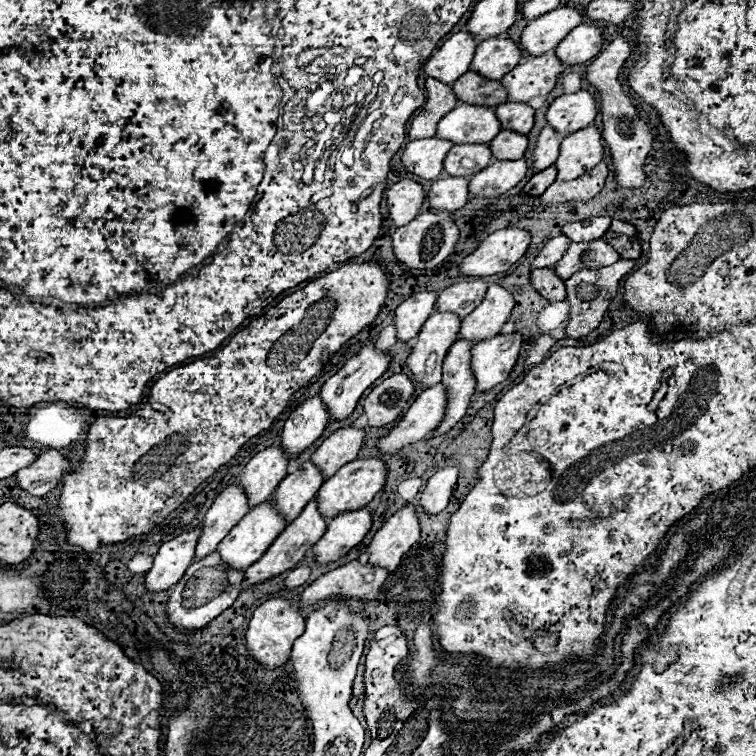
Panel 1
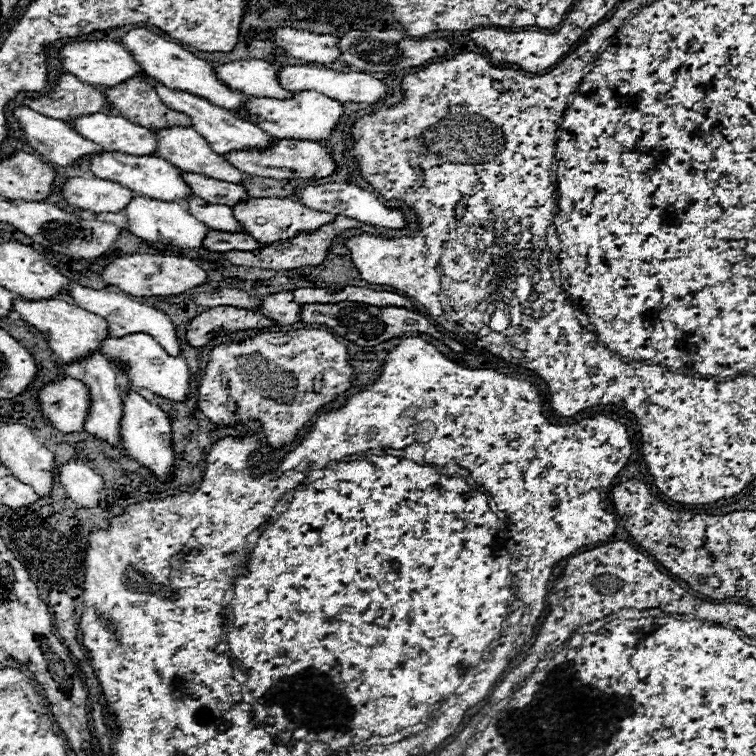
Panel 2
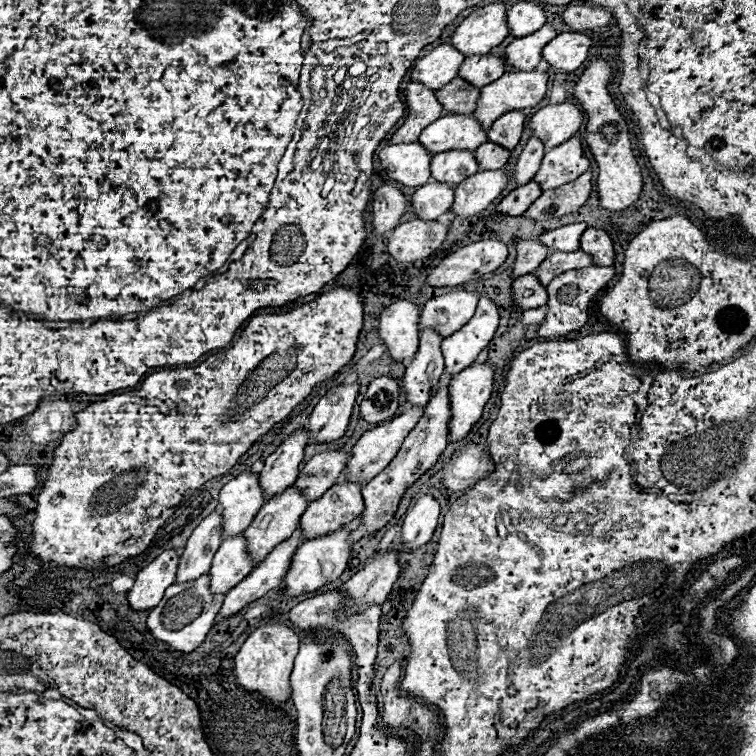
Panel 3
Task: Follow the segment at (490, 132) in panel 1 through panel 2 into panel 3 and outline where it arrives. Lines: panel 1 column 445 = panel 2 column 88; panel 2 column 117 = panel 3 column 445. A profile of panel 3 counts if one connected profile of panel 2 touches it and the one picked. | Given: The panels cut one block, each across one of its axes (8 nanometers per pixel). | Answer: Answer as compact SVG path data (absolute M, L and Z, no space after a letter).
M448 114L426 126L418 140L434 154L448 152L448 148L472 148L474 152L488 136L472 114Z

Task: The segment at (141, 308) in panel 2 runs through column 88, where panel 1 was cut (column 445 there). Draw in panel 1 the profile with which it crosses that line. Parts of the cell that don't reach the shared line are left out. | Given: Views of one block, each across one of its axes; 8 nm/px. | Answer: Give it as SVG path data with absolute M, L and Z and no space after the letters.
M482 280L458 282L454 286L448 286L438 294L434 312L456 312L460 318L464 318L468 316L468 312L472 312L472 308L476 308L476 304L480 304L486 288L488 286Z

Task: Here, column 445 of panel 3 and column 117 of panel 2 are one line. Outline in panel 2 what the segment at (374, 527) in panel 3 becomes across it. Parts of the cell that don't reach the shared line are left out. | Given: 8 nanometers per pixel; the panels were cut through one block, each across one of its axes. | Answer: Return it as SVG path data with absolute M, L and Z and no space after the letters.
M94 354L92 358L84 362L74 362L70 366L64 366L66 376L82 380L90 388L92 404L90 404L90 416L84 424L84 430L104 442L108 442L114 448L122 448L122 438L120 438L120 420L122 420L122 410L124 410L124 400L122 400L122 390L120 390L120 376L114 372L110 362L102 354Z

